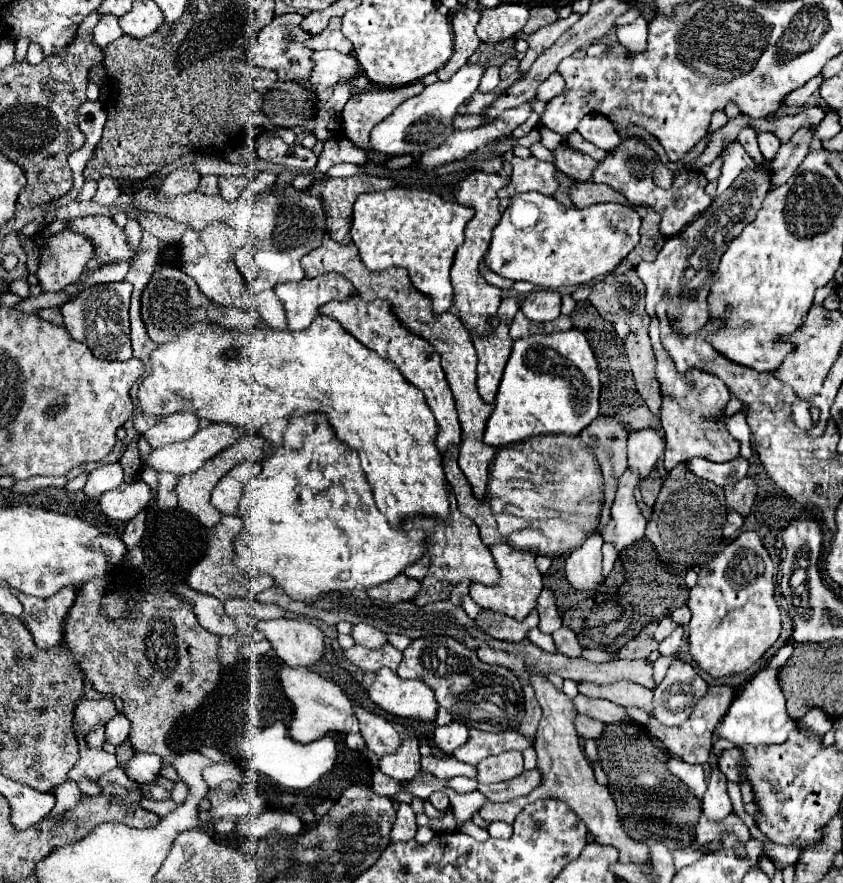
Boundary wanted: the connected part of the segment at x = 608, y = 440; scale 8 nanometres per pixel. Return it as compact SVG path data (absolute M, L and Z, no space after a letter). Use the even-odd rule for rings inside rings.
M598 416L588 428L580 432L580 438L584 444L588 444L602 468L604 482L606 482L606 494L604 494L604 508L600 516L600 524L596 528L596 534L602 532L604 524L610 520L610 506L616 494L616 484L624 470L628 468L626 464L626 430L616 418L602 418Z

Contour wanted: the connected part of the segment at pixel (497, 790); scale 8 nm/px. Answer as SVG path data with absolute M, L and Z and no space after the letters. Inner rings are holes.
M534 768L534 770L522 772L520 776L516 776L512 780L480 786L478 790L482 790L490 802L508 802L512 798L518 798L518 796L532 792L538 786L540 786L540 772L538 772L538 768Z

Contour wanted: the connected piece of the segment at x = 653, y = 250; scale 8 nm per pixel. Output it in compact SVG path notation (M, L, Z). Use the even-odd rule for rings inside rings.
M636 208L636 212L642 218L642 228L640 228L640 244L624 258L624 262L628 262L630 266L636 266L642 260L652 262L662 250L662 244L666 242L666 238L660 234L656 226L660 222L660 216L648 208Z

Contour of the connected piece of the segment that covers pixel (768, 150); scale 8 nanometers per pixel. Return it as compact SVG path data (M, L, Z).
M758 132L758 144L766 160L772 160L780 148L780 140L774 132Z

